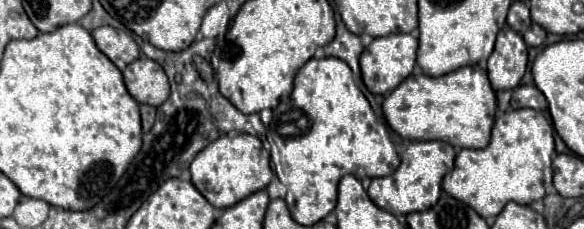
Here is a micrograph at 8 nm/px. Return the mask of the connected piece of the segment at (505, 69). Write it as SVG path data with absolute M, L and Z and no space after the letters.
M504 25L498 33L494 51L488 59L488 77L496 91L514 89L524 77L528 65L528 47L518 31Z

